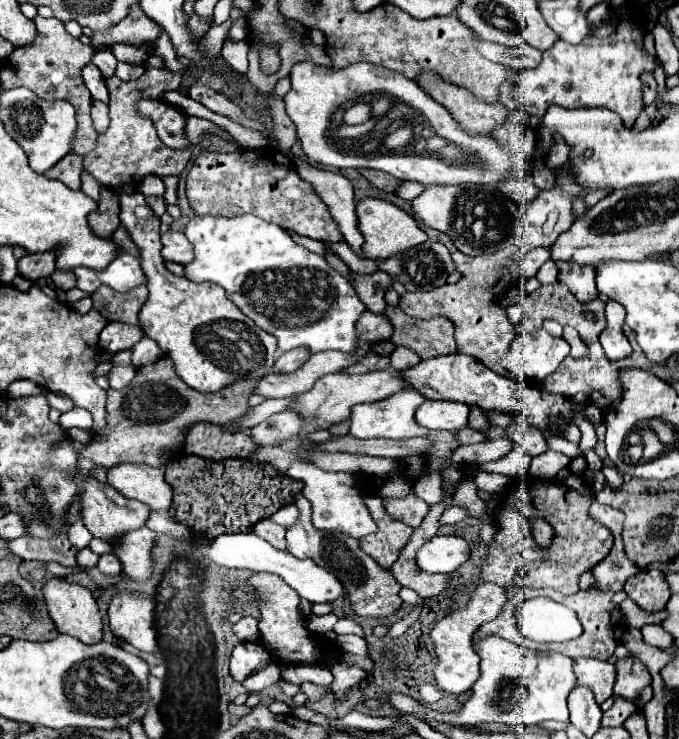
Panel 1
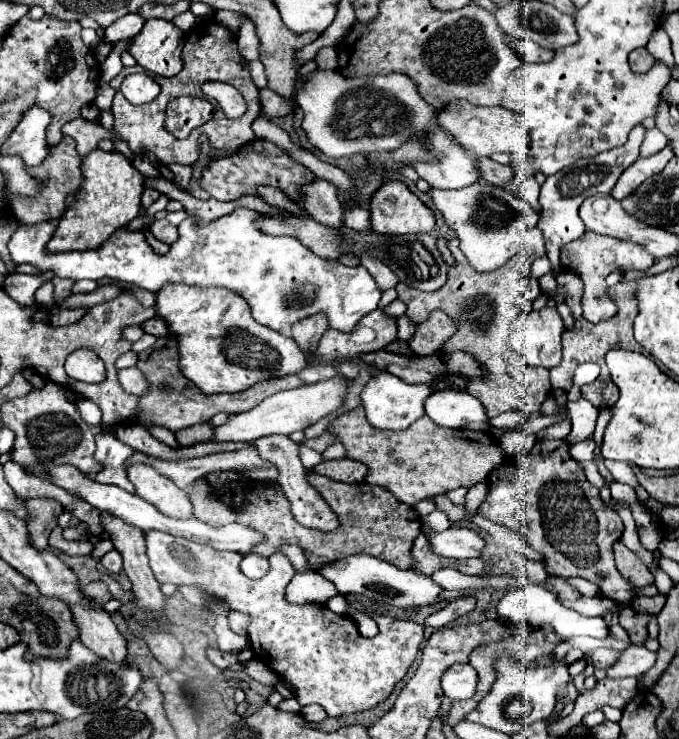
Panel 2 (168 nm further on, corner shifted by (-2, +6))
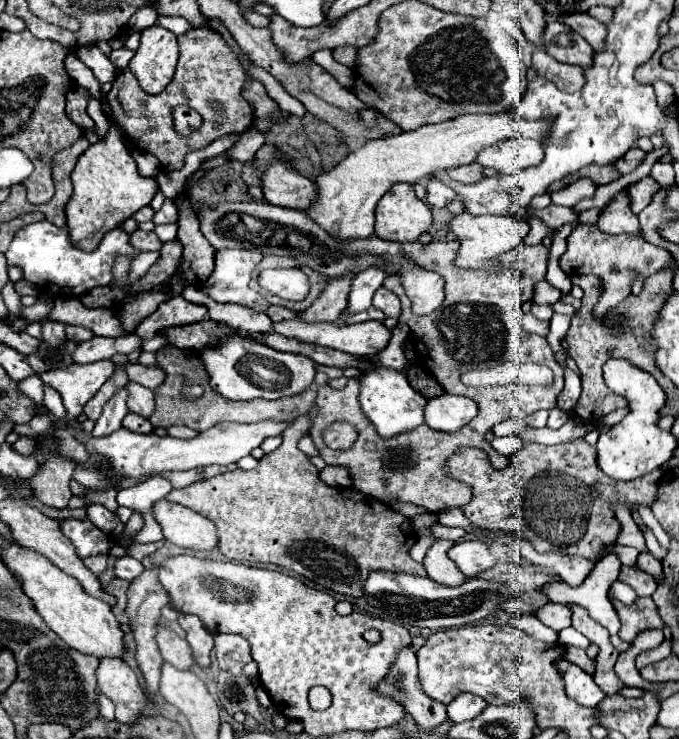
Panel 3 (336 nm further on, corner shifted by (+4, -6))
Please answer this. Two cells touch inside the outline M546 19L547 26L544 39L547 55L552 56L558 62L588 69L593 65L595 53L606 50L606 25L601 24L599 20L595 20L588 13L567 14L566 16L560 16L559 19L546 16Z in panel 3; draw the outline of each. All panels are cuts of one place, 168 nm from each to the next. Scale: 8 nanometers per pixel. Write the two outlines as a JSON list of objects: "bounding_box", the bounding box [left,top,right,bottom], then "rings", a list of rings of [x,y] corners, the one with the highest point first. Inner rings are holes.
[{"bounding_box":[559,13,607,53],"rings":[[[588,13],[567,14],[559,17],[560,22],[565,22],[574,32],[577,32],[591,44],[597,53],[606,50],[607,38],[606,25],[589,16]]]},{"bounding_box":[545,16,596,69],"rings":[[[546,16],[545,47],[547,55],[571,66],[588,69],[593,65],[596,51],[586,39],[574,32],[565,22]]]}]

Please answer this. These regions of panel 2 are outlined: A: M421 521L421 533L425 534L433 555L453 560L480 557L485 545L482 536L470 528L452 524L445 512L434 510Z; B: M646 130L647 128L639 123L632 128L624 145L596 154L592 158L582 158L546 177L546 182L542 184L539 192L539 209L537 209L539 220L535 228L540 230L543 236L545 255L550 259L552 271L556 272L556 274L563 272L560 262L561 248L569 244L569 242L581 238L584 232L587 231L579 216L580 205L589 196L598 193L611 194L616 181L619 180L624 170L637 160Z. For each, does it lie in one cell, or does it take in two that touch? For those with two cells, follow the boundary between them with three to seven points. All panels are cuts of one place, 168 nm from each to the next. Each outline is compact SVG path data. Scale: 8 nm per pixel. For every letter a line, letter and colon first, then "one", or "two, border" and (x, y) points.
A: two, border (422, 524), (437, 531), (452, 525)
B: one

